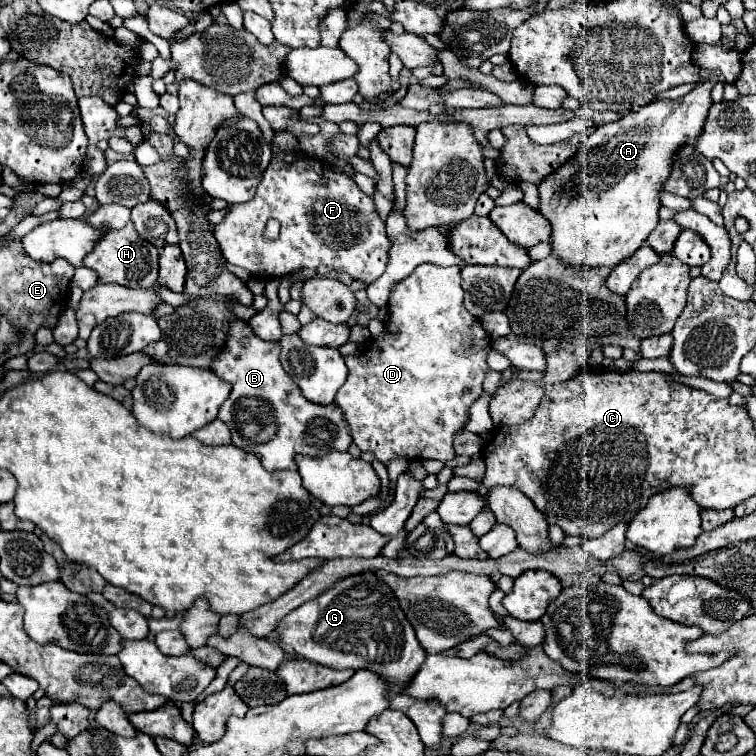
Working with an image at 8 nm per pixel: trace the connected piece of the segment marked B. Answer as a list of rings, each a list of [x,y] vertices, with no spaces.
[[[232,320],[226,332],[226,346],[214,358],[210,370],[232,384],[228,400],[218,418],[230,428],[232,444],[258,456],[266,470],[296,470],[294,456],[324,456],[332,450],[346,452],[352,438],[342,410],[334,406],[314,406],[300,394],[298,384],[284,372],[280,360],[280,342],[260,340],[242,320]]]

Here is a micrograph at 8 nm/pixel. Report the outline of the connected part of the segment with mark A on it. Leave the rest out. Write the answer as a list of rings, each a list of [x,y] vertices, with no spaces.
[[[712,76],[708,82],[700,82],[692,92],[678,100],[654,100],[638,110],[628,112],[616,122],[598,126],[578,148],[578,152],[558,168],[558,172],[550,174],[540,186],[540,212],[552,226],[552,252],[570,266],[610,266],[614,268],[622,260],[630,258],[646,240],[646,236],[658,224],[658,210],[662,206],[660,192],[670,178],[672,158],[678,152],[678,146],[694,144],[702,126],[706,122],[706,114],[712,106],[712,86],[720,78]]]

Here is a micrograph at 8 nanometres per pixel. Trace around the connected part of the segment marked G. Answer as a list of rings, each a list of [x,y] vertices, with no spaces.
[[[362,572],[362,574],[354,574],[354,576],[338,580],[334,586],[324,590],[318,598],[302,604],[294,612],[290,612],[286,618],[282,618],[276,626],[276,634],[282,644],[290,646],[298,656],[306,660],[318,662],[322,666],[330,666],[334,670],[366,668],[370,672],[376,672],[380,678],[386,678],[386,682],[390,682],[390,708],[404,712],[418,726],[418,734],[422,742],[426,744],[426,748],[436,750],[440,746],[442,718],[446,716],[446,710],[442,710],[442,704],[440,702],[418,702],[416,698],[408,698],[402,694],[402,686],[406,686],[406,682],[414,678],[414,674],[418,672],[418,666],[422,666],[422,662],[426,660],[426,652],[420,646],[412,624],[406,620],[404,612],[400,610],[400,604],[394,592],[374,572]]]

